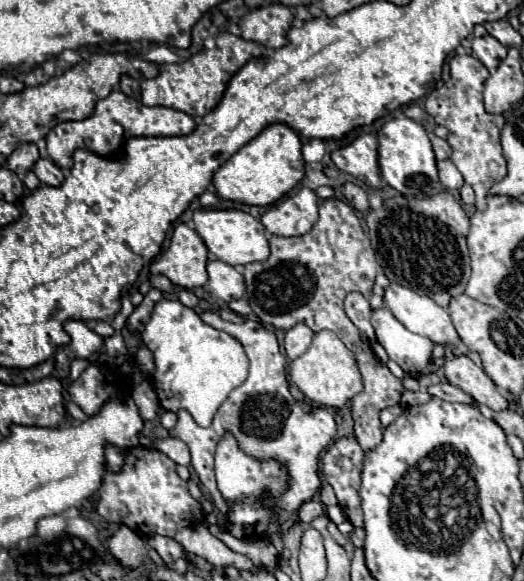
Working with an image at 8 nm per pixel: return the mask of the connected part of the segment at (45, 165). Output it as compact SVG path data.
M41 158L35 162L33 172L37 174L37 178L47 184L47 186L59 186L63 182L63 170L59 166L55 166L49 158Z

